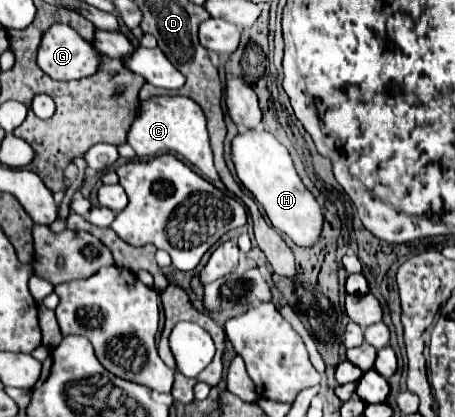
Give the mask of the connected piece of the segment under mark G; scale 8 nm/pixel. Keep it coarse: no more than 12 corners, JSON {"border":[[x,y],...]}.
{"border":[[50,25],[38,67],[56,81],[94,75],[104,53],[70,25]]}

